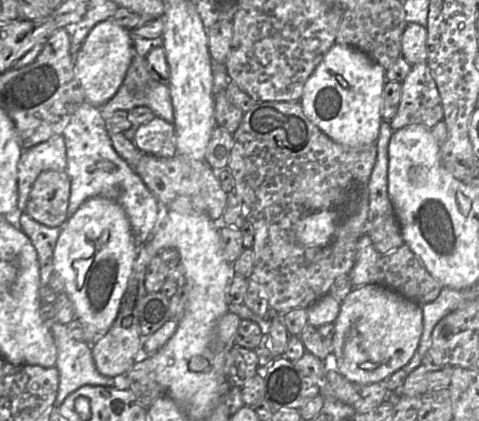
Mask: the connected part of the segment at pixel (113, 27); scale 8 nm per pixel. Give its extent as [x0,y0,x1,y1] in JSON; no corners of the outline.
[74,19,134,107]

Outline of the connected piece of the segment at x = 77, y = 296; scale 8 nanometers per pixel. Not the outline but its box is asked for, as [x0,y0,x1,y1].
[53,197,137,337]

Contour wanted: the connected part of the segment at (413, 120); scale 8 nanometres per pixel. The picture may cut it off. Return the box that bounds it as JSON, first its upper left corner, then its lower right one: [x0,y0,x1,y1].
[389,61,443,131]

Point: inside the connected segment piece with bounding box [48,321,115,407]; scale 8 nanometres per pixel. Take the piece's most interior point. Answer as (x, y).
(75, 364)

